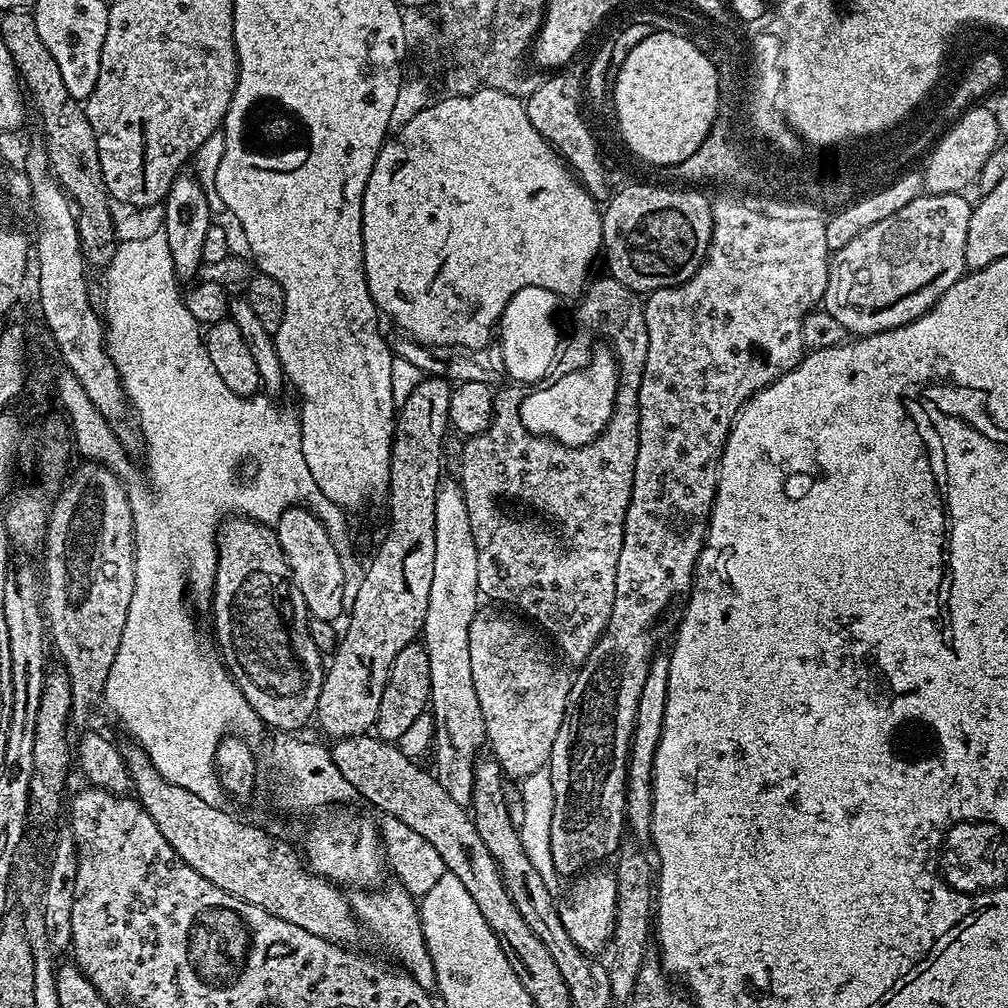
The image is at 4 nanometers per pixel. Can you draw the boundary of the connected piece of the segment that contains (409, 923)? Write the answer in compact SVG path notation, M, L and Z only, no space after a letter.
M401 886L388 888L385 892L380 891L381 890L360 890L351 897L350 903L352 905L352 911L355 912L357 920L360 921L361 925L363 925L367 931L369 928L394 955L400 958L402 963L408 964L407 971L418 982L418 986L429 990L435 989L436 971L434 970L434 962L428 953L428 948L424 945L424 935L420 929L420 914L417 901L411 893Z

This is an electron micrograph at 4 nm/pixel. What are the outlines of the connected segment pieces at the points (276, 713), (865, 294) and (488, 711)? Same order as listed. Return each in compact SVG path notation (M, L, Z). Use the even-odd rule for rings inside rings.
M239 514L233 515L231 518L225 519L220 526L218 533L218 566L216 567L216 586L212 593L210 601L212 607L212 616L216 619L216 640L220 643L219 655L222 657L223 663L226 665L231 677L235 680L240 688L240 692L246 698L246 702L256 713L259 721L263 724L269 724L269 729L278 732L295 733L309 719L310 721L316 715L316 707L318 706L318 698L322 690L322 682L326 671L326 660L320 657L320 648L316 645L316 640L312 637L312 632L308 629L307 621L310 620L309 610L304 604L303 596L292 581L292 572L288 568L285 560L282 546L276 537L275 531L269 525L260 524L257 520L249 520L246 516Z
M958 192L918 195L902 210L894 210L888 218L862 230L858 238L850 238L846 246L835 249L828 265L822 308L856 338L901 328L929 312L966 272L966 230L973 210L966 197Z
M480 610L469 628L471 673L478 705L485 720L487 743L490 746L492 744L491 755L501 764L503 775L508 778L525 778L544 768L543 764L547 762L548 755L556 744L556 735L564 724L564 711L567 708L569 711L570 708L568 695L572 692L572 684L574 692L573 677L572 680L568 677L569 669L558 659L553 645L531 623L520 620L515 620L504 612Z

